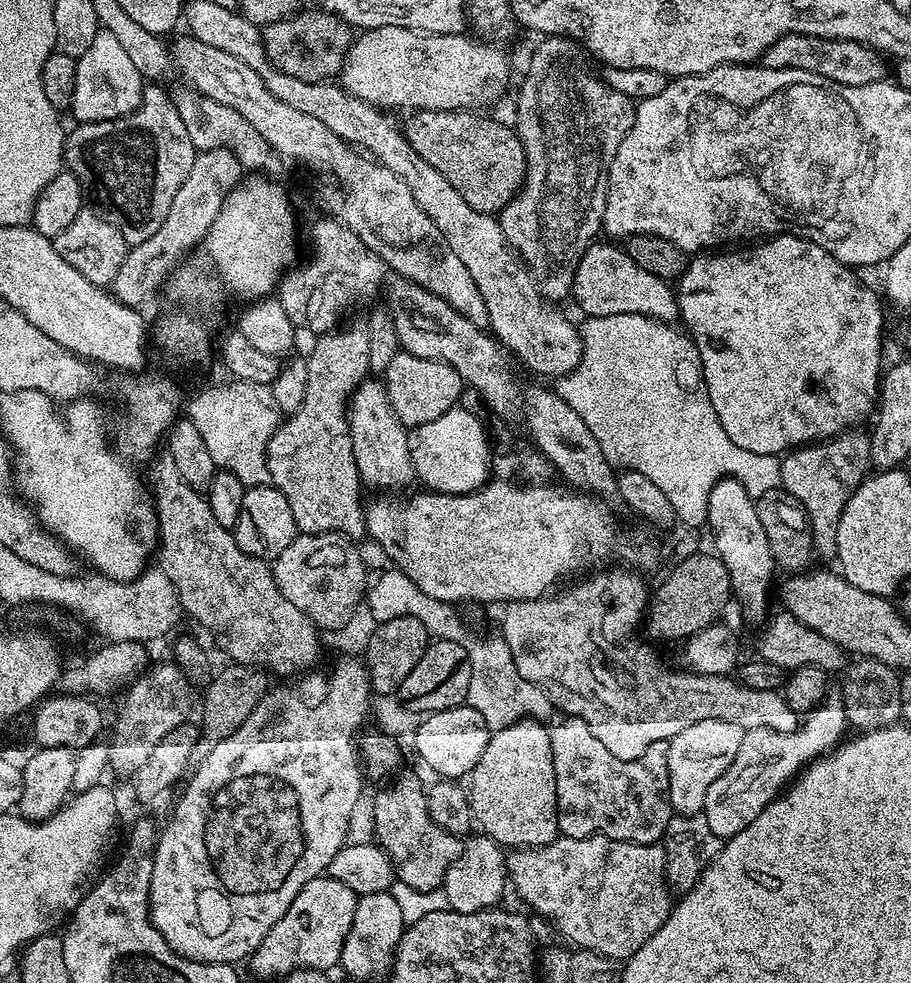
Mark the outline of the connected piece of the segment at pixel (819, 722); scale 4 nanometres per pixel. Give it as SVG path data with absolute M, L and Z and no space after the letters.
M832 694L819 708L807 713L794 730L747 729L742 746L738 746L738 754L734 754L734 762L730 762L722 778L715 780L710 790L706 790L702 815L706 822L710 822L710 830L714 830L714 834L721 838L746 830L746 826L750 826L750 822L754 822L762 810L766 810L770 801L785 791L789 782L795 781L813 760L827 756L845 739L844 728L848 727L844 705L839 695Z

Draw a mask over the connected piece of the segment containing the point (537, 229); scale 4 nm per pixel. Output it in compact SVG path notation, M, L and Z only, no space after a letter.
M544 36L541 41L532 52L532 61L528 64L528 73L520 84L520 97L516 100L514 127L528 163L524 186L498 213L498 219L508 245L528 265L528 271L534 274L545 300L560 302L563 296L571 293L582 254L599 237L596 235L601 235L608 171L618 154L622 138L626 138L630 126L634 126L636 104L626 94L612 90L595 71L587 72L579 64L581 49L577 41L566 36Z

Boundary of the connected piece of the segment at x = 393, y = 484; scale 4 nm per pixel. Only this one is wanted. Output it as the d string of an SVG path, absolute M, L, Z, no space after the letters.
M365 378L356 385L348 406L348 425L350 438L354 446L354 462L360 471L361 481L372 488L404 488L408 483L413 483L412 459L410 458L410 442L408 441L409 429L394 414L388 401L388 392L379 379Z

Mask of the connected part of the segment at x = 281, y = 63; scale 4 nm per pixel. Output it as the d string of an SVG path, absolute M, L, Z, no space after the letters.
M315 6L305 7L285 20L263 25L262 35L264 53L275 68L302 78L302 82L315 84L332 82L339 77L354 39L353 29L345 20Z

